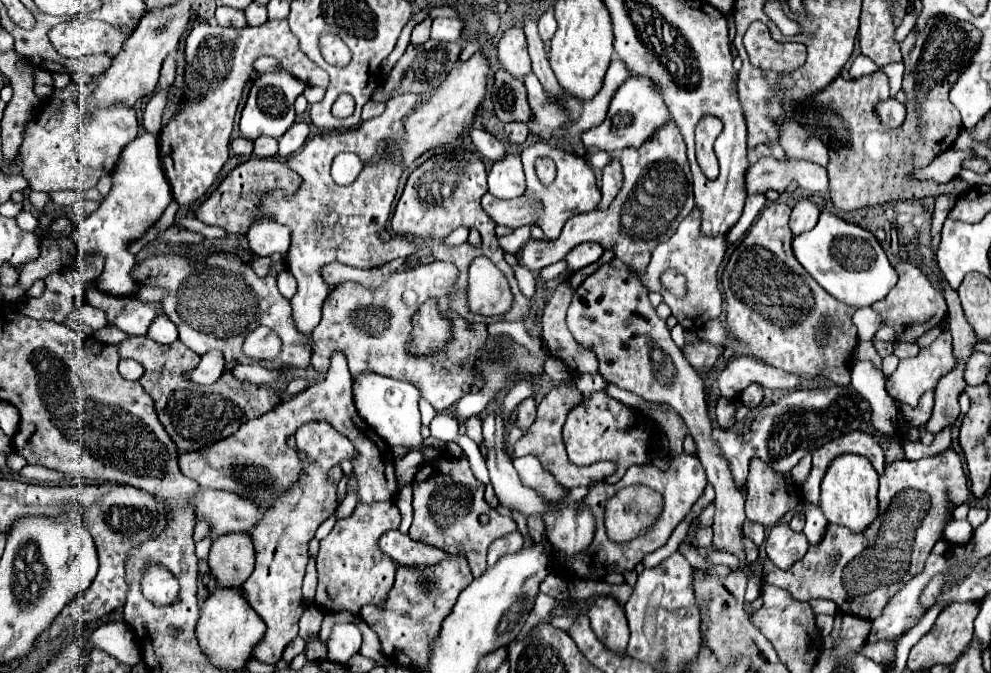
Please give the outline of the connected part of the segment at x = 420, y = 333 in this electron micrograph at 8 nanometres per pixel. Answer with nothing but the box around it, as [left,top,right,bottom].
[410,300,448,354]

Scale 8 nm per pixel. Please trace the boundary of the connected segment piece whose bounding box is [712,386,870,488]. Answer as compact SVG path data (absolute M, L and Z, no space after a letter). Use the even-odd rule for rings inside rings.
M850 386L794 390L780 402L762 408L744 436L714 426L712 438L718 442L722 456L728 460L734 484L742 488L746 484L748 464L752 458L760 458L776 472L788 474L790 468L796 466L806 452L814 452L818 446L860 428L868 412L870 412L868 402L860 394L856 394L856 390L852 390Z

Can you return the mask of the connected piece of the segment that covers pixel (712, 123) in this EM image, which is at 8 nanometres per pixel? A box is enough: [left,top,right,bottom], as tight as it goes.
[696,116,722,178]

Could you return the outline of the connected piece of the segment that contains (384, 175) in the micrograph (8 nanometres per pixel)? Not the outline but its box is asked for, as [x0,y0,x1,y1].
[256,94,422,334]

